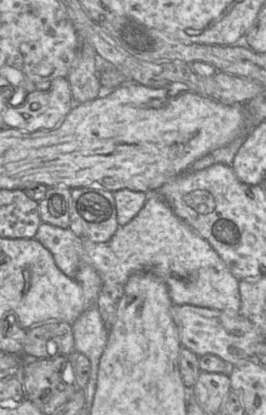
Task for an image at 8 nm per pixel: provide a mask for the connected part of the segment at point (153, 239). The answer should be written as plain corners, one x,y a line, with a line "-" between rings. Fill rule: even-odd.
148,194
139,213
126,225
119,226
112,238
103,243
93,243
77,237
69,228
60,228
42,222
35,238
50,251
55,264
64,275
74,279
80,265
91,265
102,282
125,285
135,273
148,273
161,278
167,285
173,305
188,304
229,313
240,313
239,280
229,271
211,245
186,223
178,218
171,207
158,194

